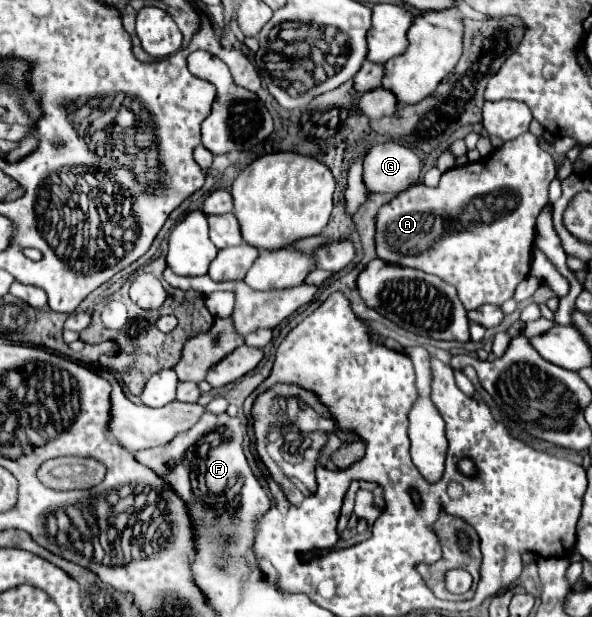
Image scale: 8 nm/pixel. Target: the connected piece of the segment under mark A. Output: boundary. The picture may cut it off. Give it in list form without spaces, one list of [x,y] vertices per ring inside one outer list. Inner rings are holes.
[[[524,132],[522,136],[504,142],[504,146],[496,148],[488,158],[444,172],[436,188],[414,184],[384,204],[376,216],[376,254],[386,262],[418,268],[452,284],[466,310],[474,310],[482,304],[500,306],[504,302],[480,300],[508,300],[518,282],[528,276],[536,234],[534,222],[542,206],[548,202],[548,186],[554,176],[556,168],[552,156],[540,148],[534,134]]]

